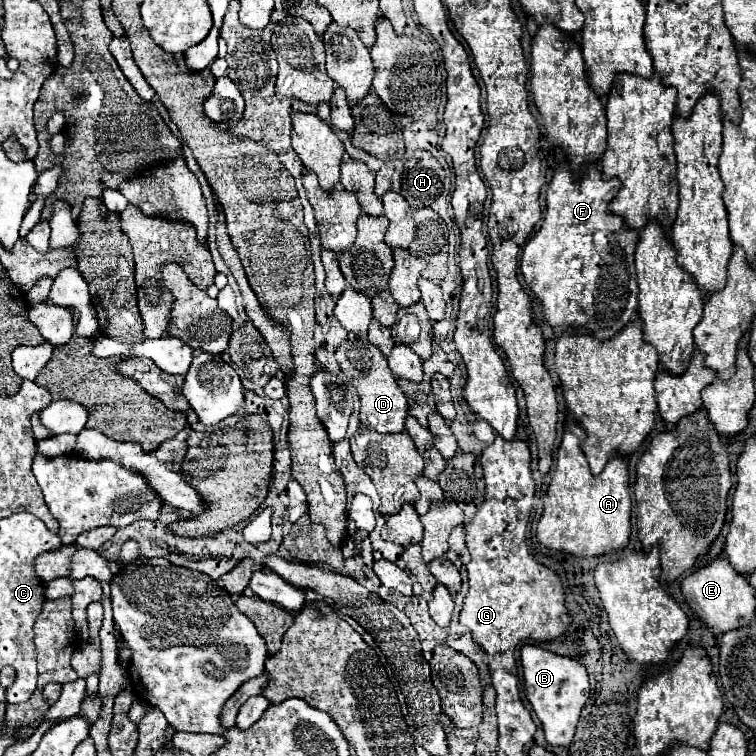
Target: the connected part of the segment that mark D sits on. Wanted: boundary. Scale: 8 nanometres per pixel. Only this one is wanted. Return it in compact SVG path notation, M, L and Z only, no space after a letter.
M366 345L360 349L338 349L336 351L336 359L340 363L340 369L344 371L344 375L352 381L352 385L356 387L362 407L360 407L360 421L380 433L400 433L404 431L404 419L408 413L408 403L406 397L402 393L402 389L398 387L386 357L380 353L380 349L376 349L376 345Z

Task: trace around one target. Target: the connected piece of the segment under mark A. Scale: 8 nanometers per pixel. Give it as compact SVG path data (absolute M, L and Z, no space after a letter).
M570 421L558 447L556 469L544 497L544 513L538 521L536 539L548 549L574 557L600 557L624 549L630 539L632 501L628 493L628 471L626 461L616 455L606 469L594 477L580 449L582 441L584 429L576 421Z

